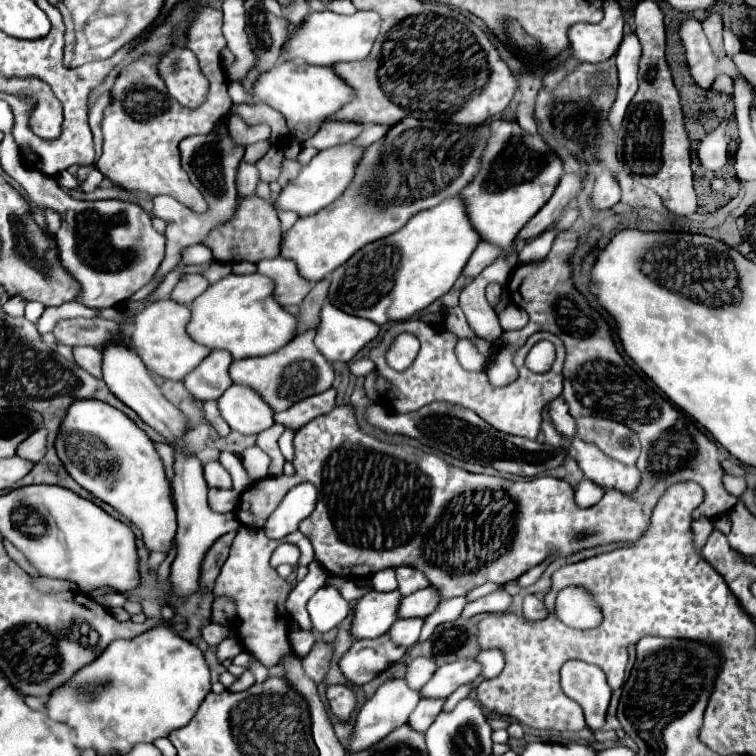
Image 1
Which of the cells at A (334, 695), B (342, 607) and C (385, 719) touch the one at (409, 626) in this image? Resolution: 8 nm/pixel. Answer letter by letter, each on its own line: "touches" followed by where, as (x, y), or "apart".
A: apart
B: apart
C: apart

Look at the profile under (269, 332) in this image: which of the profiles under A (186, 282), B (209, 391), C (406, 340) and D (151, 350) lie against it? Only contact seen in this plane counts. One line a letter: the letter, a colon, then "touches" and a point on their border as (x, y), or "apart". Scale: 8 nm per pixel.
A: touches (200, 294)
B: touches (225, 350)
C: apart
D: touches (190, 334)

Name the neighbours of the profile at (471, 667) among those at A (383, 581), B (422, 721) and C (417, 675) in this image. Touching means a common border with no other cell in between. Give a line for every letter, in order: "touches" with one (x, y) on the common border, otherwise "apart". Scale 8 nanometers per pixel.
A: apart
B: touches (434, 697)
C: touches (430, 678)

